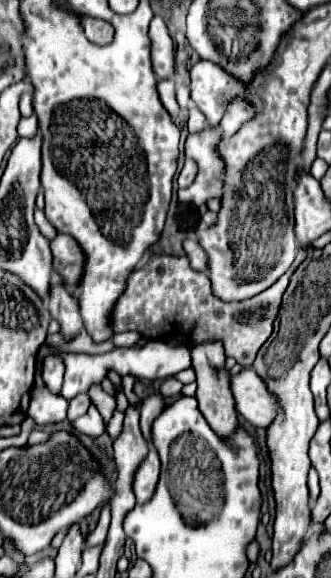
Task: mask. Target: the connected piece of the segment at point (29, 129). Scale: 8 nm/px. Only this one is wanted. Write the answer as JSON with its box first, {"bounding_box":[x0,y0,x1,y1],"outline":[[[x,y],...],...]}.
{"bounding_box":[18,116,38,138],"outline":[[[36,116],[22,118],[20,124],[18,124],[18,134],[20,134],[20,138],[34,138],[34,136],[38,134],[38,122],[36,122]]]}

